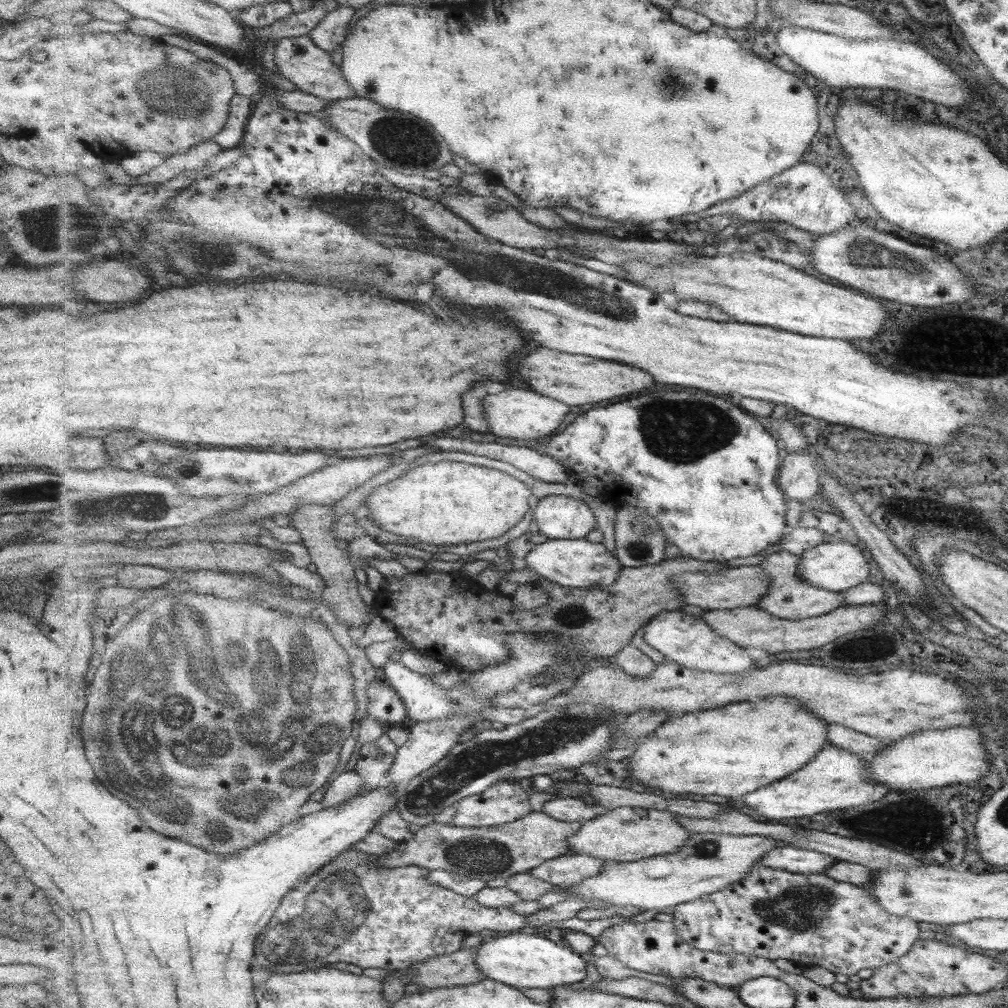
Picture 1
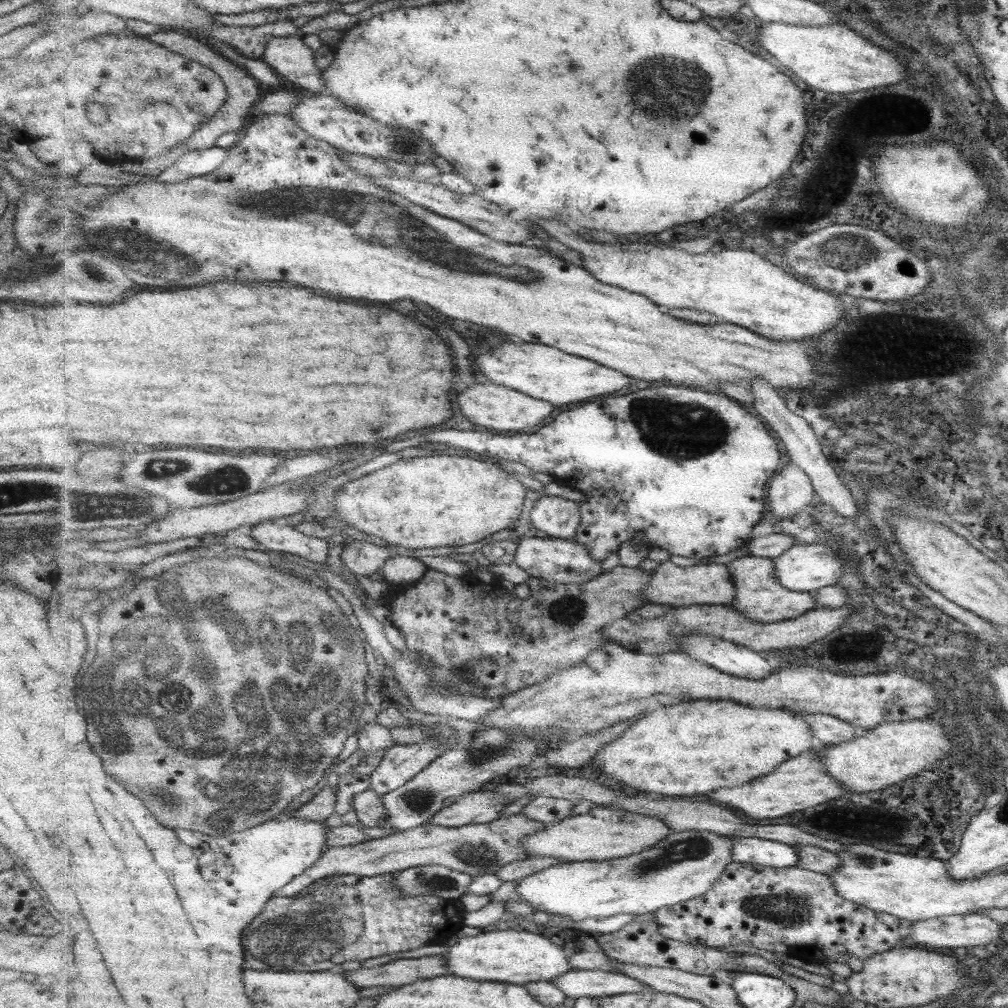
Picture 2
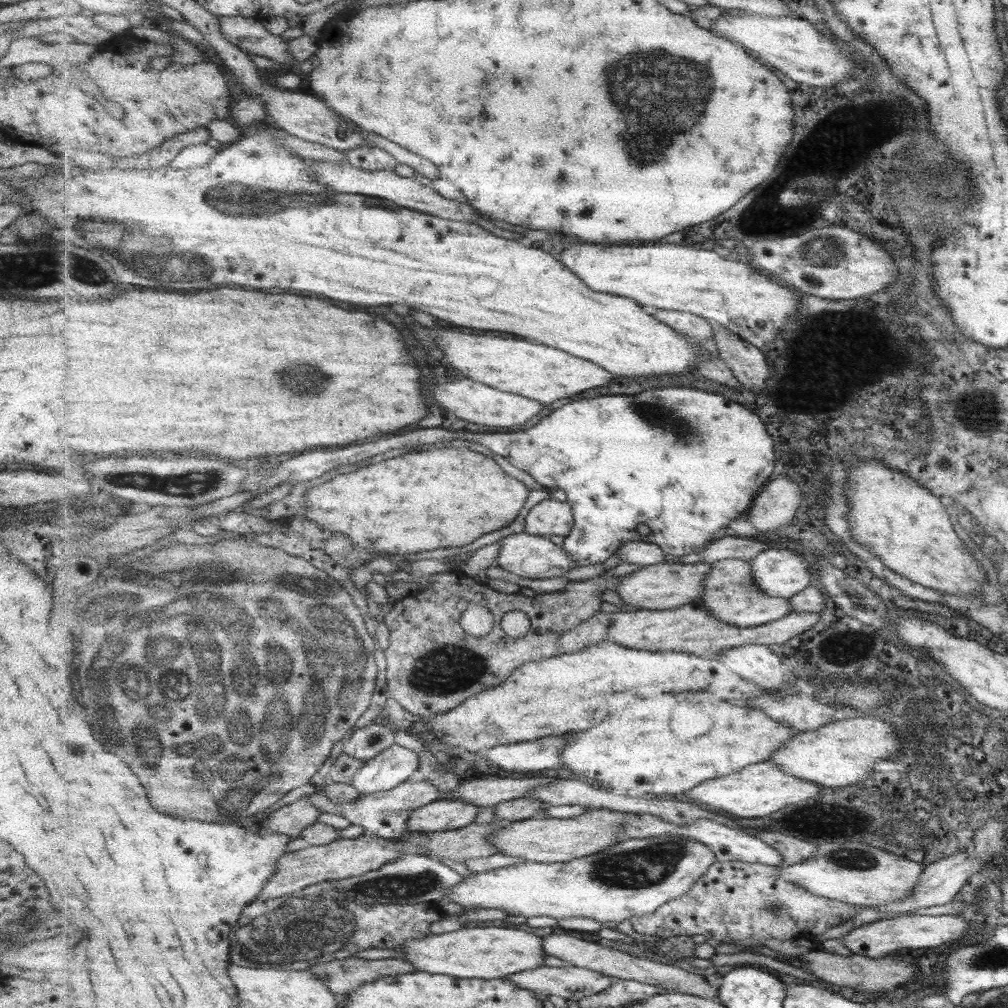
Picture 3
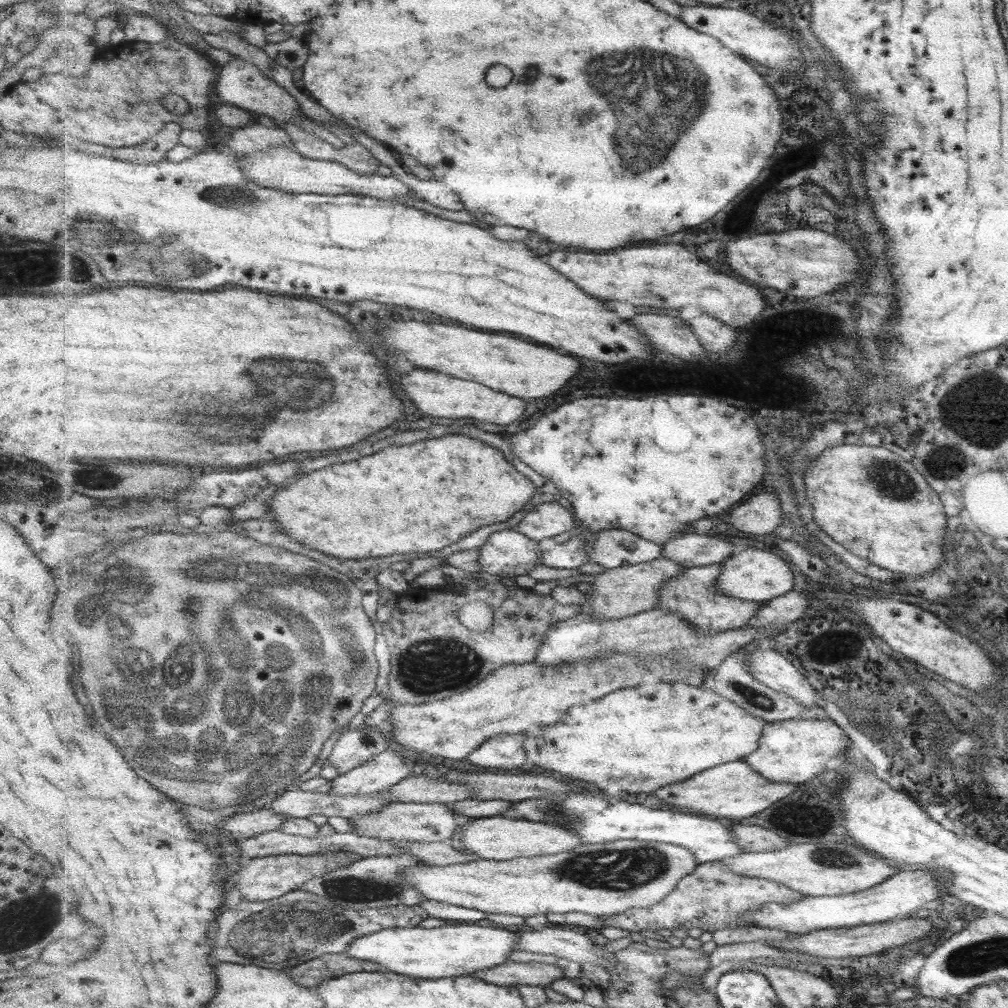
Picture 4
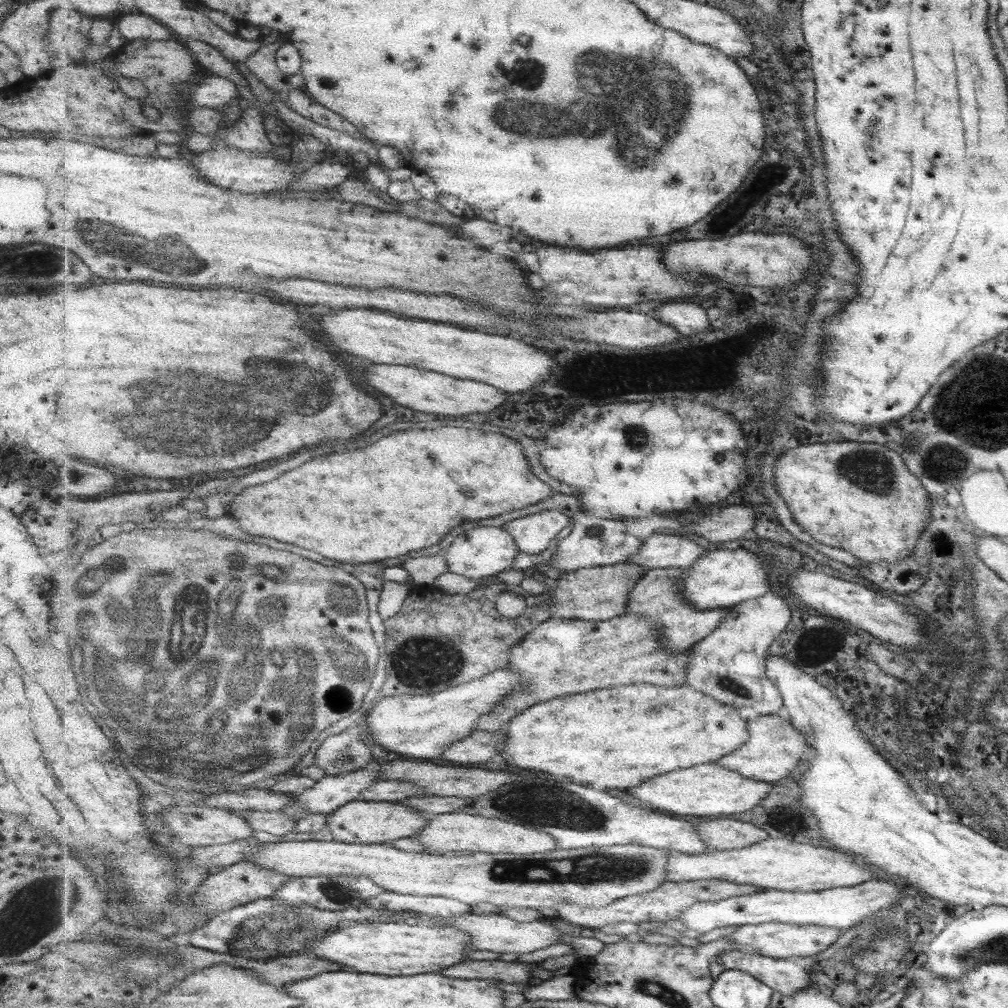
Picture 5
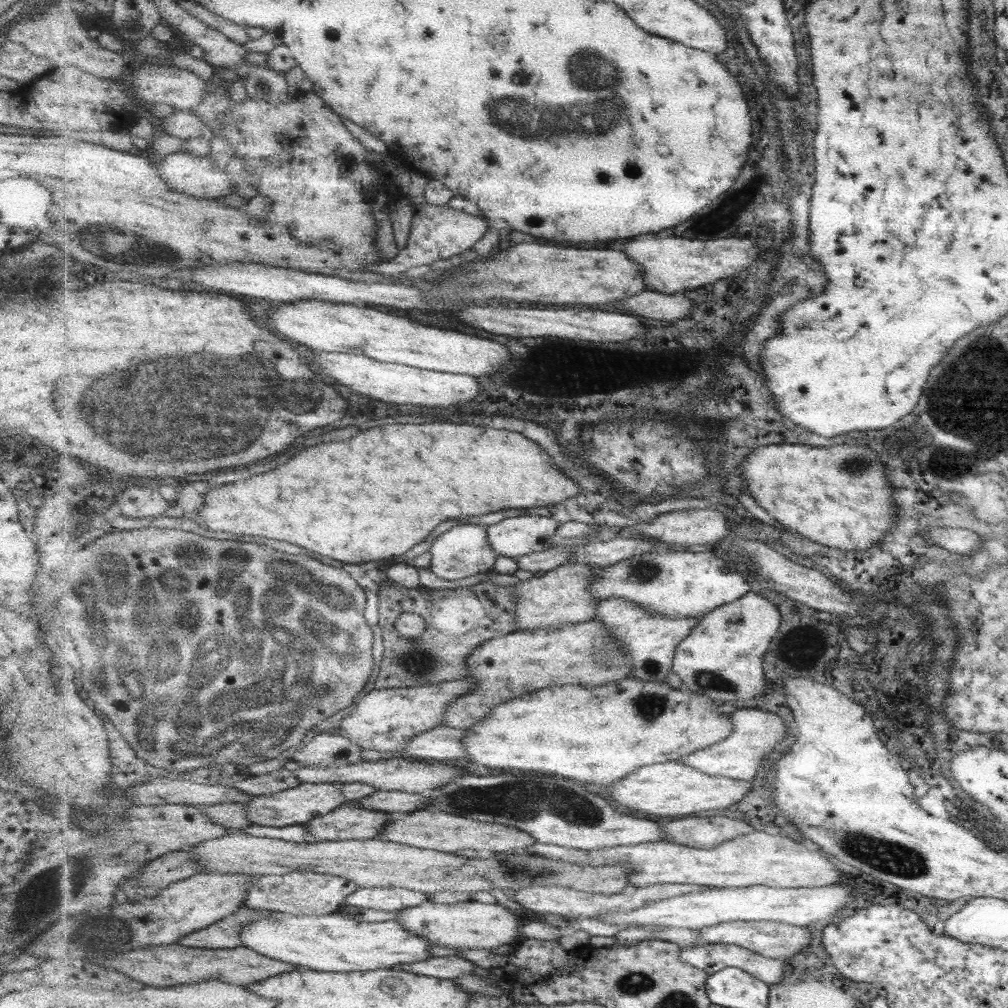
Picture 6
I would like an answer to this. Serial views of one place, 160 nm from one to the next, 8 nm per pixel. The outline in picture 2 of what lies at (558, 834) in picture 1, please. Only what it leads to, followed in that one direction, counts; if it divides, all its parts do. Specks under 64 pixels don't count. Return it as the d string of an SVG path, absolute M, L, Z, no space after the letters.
M515 814L488 824L471 824L457 828L425 824L418 828L399 832L387 837L369 839L349 846L327 847L321 860L307 869L301 876L289 882L275 896L292 897L306 889L311 883L321 881L327 876L356 874L376 877L387 873L407 870L411 867L443 865L473 876L496 874L506 864L530 857L523 840L545 830L546 824Z

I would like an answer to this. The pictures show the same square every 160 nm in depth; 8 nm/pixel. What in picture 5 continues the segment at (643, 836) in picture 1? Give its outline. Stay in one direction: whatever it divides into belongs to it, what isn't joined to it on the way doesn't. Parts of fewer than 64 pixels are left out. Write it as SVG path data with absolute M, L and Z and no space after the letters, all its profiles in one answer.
M465 811L441 814L429 820L427 827L417 835L417 838L424 845L427 845L430 852L435 855L455 854L459 851L489 854L535 854L549 853L558 848L555 837L551 837L551 834L547 834L547 832L533 830L530 827L506 822L499 818L487 818Z

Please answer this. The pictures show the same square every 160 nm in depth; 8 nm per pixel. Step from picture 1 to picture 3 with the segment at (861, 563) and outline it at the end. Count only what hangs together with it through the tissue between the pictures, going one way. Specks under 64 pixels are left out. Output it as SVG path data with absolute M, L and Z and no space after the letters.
M767 549L761 552L757 558L750 560L756 585L768 595L791 599L796 594L811 586L811 576L814 568L807 562L803 554L791 549Z

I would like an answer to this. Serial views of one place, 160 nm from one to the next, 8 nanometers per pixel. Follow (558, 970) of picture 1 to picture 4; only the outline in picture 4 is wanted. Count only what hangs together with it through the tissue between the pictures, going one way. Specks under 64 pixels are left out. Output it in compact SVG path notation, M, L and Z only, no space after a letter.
M467 924L439 928L393 928L361 937L348 948L347 955L380 964L381 972L412 977L449 978L469 976L477 970L495 968L510 961L519 936L512 928L491 928Z

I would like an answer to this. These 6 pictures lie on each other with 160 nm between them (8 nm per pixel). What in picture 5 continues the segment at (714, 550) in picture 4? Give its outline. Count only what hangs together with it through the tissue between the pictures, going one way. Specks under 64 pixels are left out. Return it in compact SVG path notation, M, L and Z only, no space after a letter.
M653 535L641 542L641 549L627 563L637 563L647 569L693 566L704 557L705 548L687 535Z

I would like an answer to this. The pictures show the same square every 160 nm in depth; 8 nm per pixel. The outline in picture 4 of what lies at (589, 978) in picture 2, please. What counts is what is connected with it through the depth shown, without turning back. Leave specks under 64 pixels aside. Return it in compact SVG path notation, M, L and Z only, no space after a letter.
M513 962L477 970L472 973L474 977L501 986L551 986L555 980L566 978L564 970L555 964L543 964L539 962Z

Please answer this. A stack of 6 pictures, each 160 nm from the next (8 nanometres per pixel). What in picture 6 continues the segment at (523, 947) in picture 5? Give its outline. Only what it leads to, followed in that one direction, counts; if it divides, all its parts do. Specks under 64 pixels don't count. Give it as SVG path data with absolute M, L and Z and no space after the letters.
M472 900L471 902L449 905L429 901L400 910L396 920L401 922L411 934L423 936L433 946L485 950L485 948L499 948L505 944L513 944L512 946L515 947L525 940L522 938L522 918L498 903L483 903Z

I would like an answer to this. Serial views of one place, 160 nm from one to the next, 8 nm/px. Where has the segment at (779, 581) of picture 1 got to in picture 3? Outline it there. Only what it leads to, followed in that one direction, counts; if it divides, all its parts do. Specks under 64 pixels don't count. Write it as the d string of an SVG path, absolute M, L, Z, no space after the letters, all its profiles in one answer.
M728 558L714 562L705 584L704 595L698 604L707 607L719 620L739 628L766 625L785 618L794 610L791 599L765 594L756 585L750 561Z

